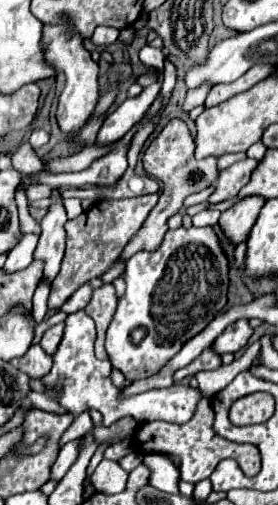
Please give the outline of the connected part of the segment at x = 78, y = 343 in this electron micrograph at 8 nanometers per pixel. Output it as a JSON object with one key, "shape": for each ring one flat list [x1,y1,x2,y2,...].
{"shape":[[76,311,68,315,66,319,66,329,64,329,64,339,54,355,54,367,52,371,42,379,48,387,46,395,54,401,60,403,66,411,70,411,74,417,88,409,96,409,102,413,102,425,110,427,122,417,134,417,138,423,148,423,148,421,170,421,170,423,186,423,194,411,200,397,200,391,194,387,182,387,182,385,172,385,168,389,152,389,140,395,132,397,120,397,120,389,112,383,110,379,110,363,100,361,94,355,94,341,96,341,96,327,94,321,84,313]]}

